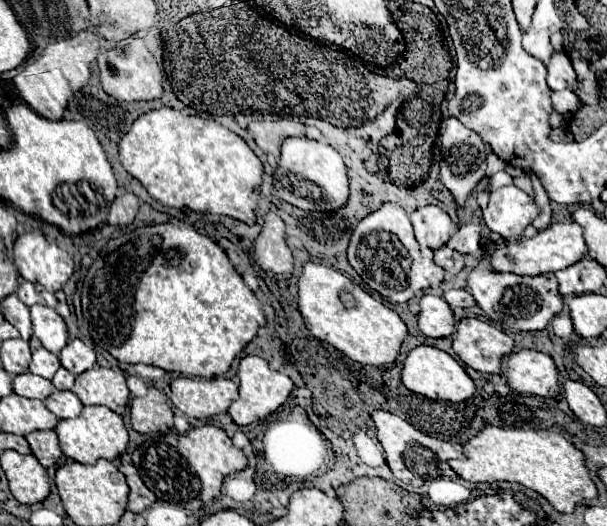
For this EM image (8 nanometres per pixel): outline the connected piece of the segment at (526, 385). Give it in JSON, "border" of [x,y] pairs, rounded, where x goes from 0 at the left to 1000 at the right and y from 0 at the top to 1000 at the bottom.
{"border":[[[855,667],[839,679],[835,724],[855,747],[878,747],[888,755],[918,755],[918,698],[911,683],[888,667]]]}

